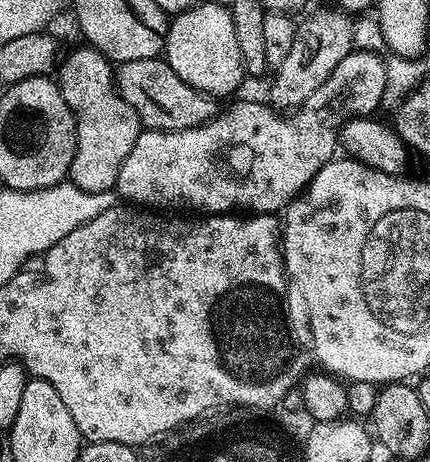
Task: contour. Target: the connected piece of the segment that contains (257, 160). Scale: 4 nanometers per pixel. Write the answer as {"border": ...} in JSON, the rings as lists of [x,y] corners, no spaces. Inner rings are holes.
{"border":[[[244,100],[241,104],[236,104],[232,109],[218,114],[209,124],[203,124],[198,128],[190,130],[178,130],[177,132],[150,132],[141,131],[138,142],[134,142],[130,154],[126,154],[126,162],[122,162],[122,170],[118,170],[118,182],[114,189],[117,197],[121,201],[131,202],[136,206],[143,206],[148,210],[168,210],[164,208],[189,208],[192,214],[280,214],[288,207],[291,200],[295,200],[301,192],[307,188],[314,174],[322,170],[338,152],[338,117],[331,108],[324,107],[323,103],[316,102],[311,106],[304,106],[295,113],[296,124],[290,120],[282,120],[267,103],[255,104],[252,100]]]}

